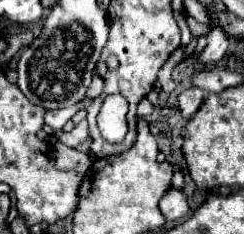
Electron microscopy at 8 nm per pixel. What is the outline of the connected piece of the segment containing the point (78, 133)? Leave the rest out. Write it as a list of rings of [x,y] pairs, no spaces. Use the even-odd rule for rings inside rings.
[[[80,122],[72,132],[53,131],[50,135],[55,136],[60,142],[76,148],[76,146],[80,146],[86,140],[86,136],[88,136],[88,124]]]

